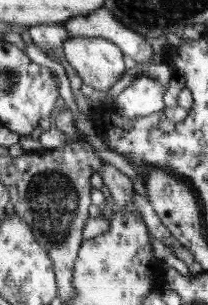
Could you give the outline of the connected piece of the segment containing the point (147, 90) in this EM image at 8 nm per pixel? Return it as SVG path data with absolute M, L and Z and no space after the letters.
M136 76L115 99L114 108L129 119L149 116L163 110L165 88L155 77Z

